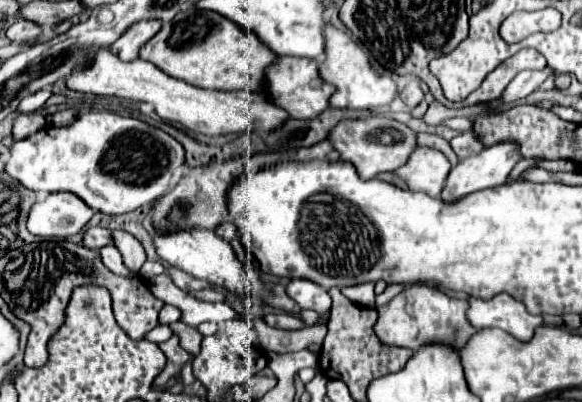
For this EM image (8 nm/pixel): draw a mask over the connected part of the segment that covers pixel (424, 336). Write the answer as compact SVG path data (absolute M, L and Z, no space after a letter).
M415 283L409 285L405 291L401 291L397 297L393 297L387 305L377 307L377 323L375 333L385 345L397 345L407 349L417 349L423 343L451 343L457 351L469 341L469 337L477 331L465 317L467 313L467 301L447 297L435 287Z

